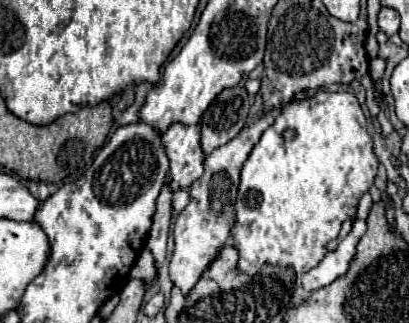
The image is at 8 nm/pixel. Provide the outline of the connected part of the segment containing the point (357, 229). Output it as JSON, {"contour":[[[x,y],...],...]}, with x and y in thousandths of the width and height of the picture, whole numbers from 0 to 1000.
{"contour":[[[868,678],[853,728],[839,746],[829,746],[819,777],[800,777],[775,827],[756,833],[756,845],[746,845],[736,858],[736,882],[751,901],[765,901],[765,895],[780,895],[790,882],[814,876],[824,858],[844,851],[858,802],[868,796],[868,765],[873,765],[883,728],[892,721],[892,703],[897,697],[888,678]]]}

